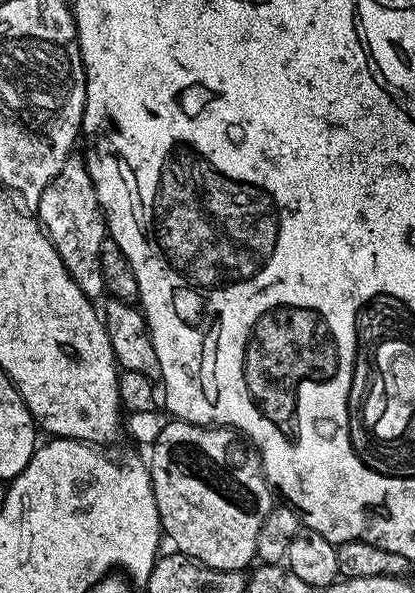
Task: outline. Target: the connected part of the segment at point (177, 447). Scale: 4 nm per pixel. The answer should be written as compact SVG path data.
M171 420L161 436L149 446L149 452L153 496L157 500L159 525L166 541L168 538L178 553L203 566L246 571L256 561L257 538L273 509L273 488L263 475L259 451L252 448L238 430L229 426L198 426L192 422Z

